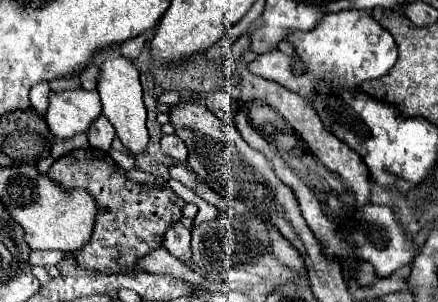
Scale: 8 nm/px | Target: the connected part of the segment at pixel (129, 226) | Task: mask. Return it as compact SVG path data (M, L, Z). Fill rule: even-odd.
M92 147L76 149L56 159L48 177L66 189L82 187L96 199L98 215L92 239L74 255L78 265L102 273L138 273L136 261L154 247L160 247L158 241L164 241L164 233L182 217L182 207L186 205L168 185L142 185L128 179L108 153Z

